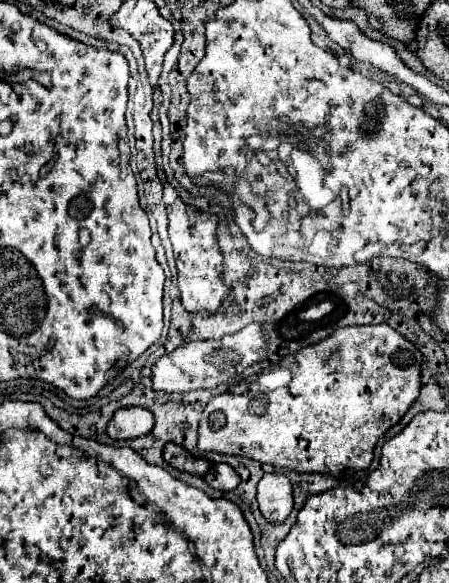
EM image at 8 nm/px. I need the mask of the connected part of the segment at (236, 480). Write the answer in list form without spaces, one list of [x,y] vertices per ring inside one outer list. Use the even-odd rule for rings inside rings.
[[[212,464],[204,480],[214,488],[222,492],[230,492],[240,484],[240,476],[228,466],[228,464]]]

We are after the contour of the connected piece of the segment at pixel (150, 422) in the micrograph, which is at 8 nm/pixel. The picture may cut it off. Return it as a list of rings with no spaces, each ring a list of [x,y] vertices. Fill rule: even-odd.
[[[120,408],[108,422],[108,436],[114,440],[128,440],[148,434],[154,428],[154,416],[144,408]]]

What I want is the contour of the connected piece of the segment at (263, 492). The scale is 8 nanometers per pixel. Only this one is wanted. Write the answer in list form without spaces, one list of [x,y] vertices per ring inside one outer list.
[[[264,474],[258,482],[256,500],[268,522],[284,522],[294,508],[292,484],[284,474]]]

